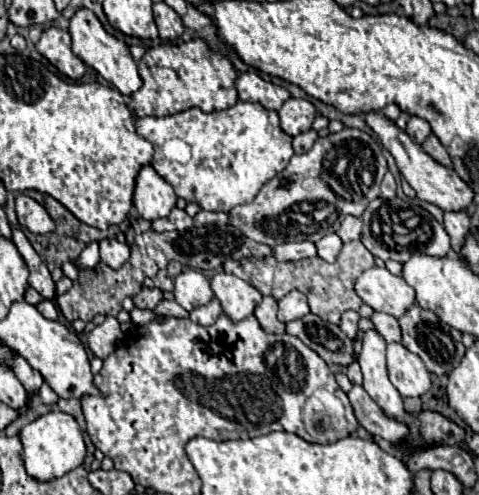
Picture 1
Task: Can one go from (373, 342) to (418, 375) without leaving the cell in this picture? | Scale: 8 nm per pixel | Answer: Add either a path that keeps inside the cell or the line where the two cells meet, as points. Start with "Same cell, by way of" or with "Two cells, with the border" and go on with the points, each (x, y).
Two cells, with the border (387, 343), (388, 376), (390, 382), (392, 382), (392, 384), (396, 387), (396, 390), (398, 390), (398, 392), (403, 397)

